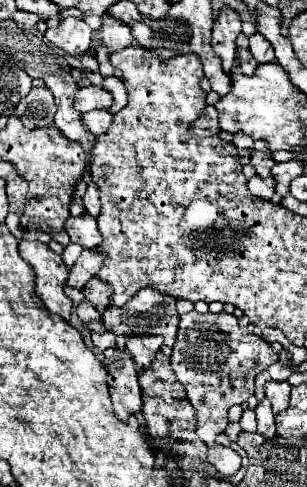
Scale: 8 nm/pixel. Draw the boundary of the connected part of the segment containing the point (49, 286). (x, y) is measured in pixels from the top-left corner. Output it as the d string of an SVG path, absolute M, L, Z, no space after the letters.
M25 239L19 243L19 255L35 269L35 275L37 275L35 293L37 293L37 297L41 297L43 305L51 313L69 321L73 303L63 293L63 285L69 277L69 269L65 267L61 255L53 253L49 249L49 245L45 245L45 243L25 241Z

